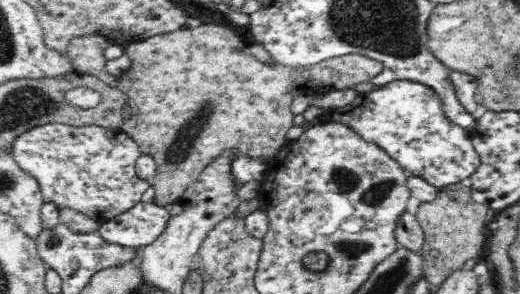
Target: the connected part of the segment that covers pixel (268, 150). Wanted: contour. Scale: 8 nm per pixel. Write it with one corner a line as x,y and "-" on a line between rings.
202,23
198,27
190,28
188,26
181,28
174,32
162,33
156,36
140,41
130,42
125,48
126,56
131,60
131,65
126,72
119,77
118,88
120,91
128,95
128,105
130,106
131,115
128,119
124,118
120,130
126,132
130,138
136,141
138,147
140,147
140,154
152,156
156,161
156,172
152,181
152,187
156,191
154,204
161,208
168,209
171,205
174,205
184,194
184,192
196,181
200,173
222,153
226,152
244,152
248,156
251,156
253,160
261,158
269,158
270,160
275,157
281,149
286,145
286,134
292,127
292,112
290,111
290,104
294,100
296,93
303,90
316,91
318,93
328,90
346,90
348,88
354,89
358,84
364,84
364,82
370,82
374,76
382,72
383,64
368,58
367,56
360,54
346,54
344,56
337,56
321,63
316,63
305,67
290,67
284,66
280,63
263,64
255,58
252,54
246,53
246,47
250,41
243,37
237,30
233,30
228,26
218,24
204,24

